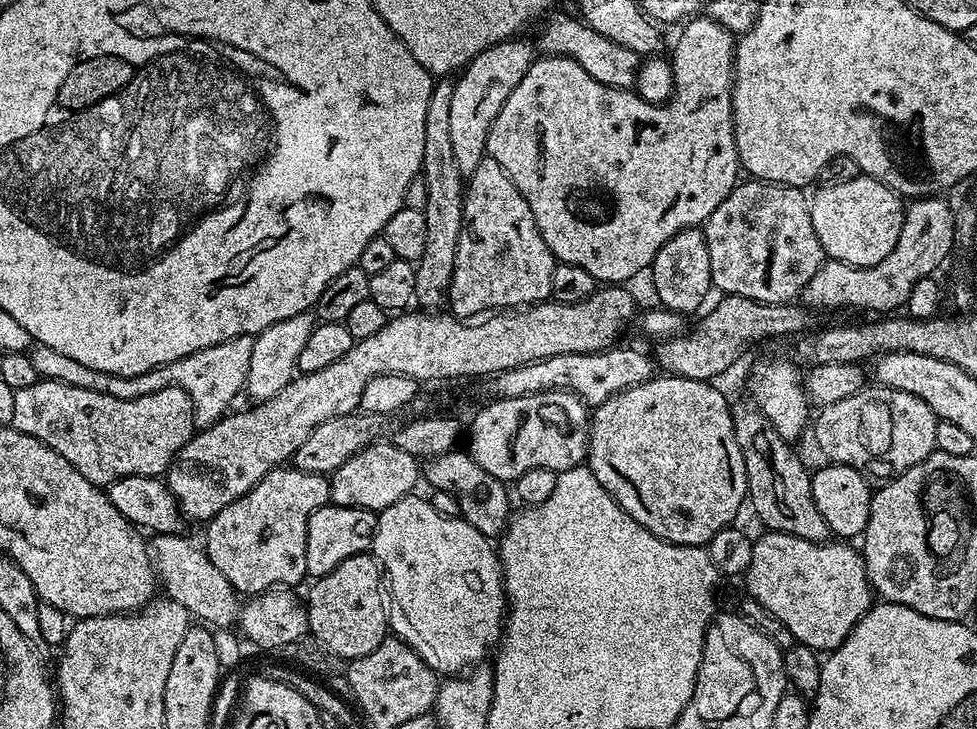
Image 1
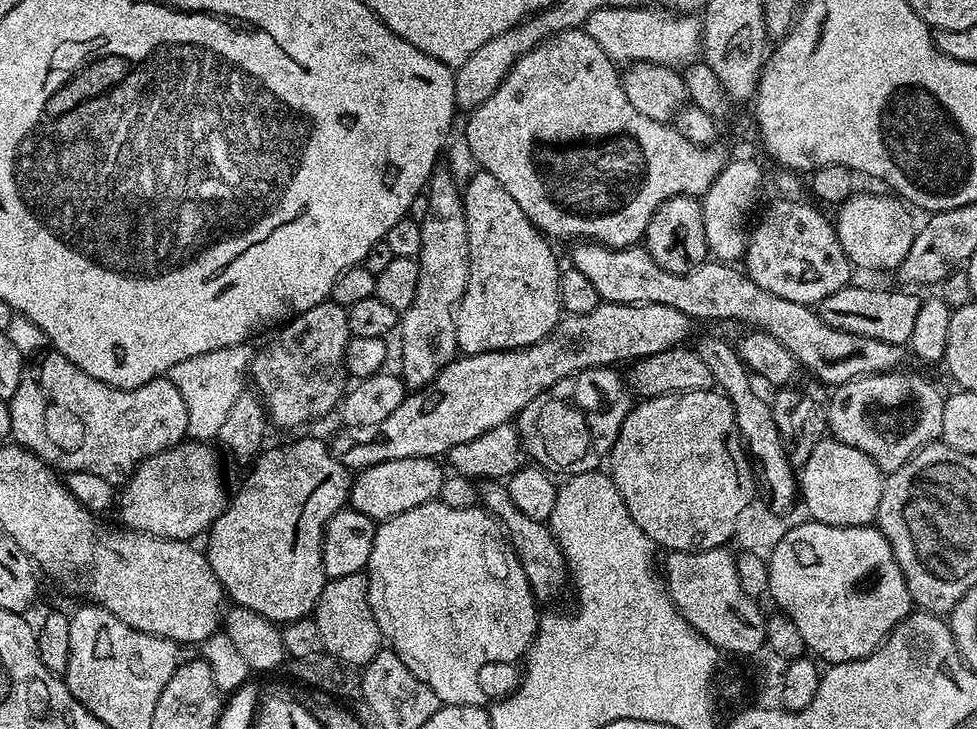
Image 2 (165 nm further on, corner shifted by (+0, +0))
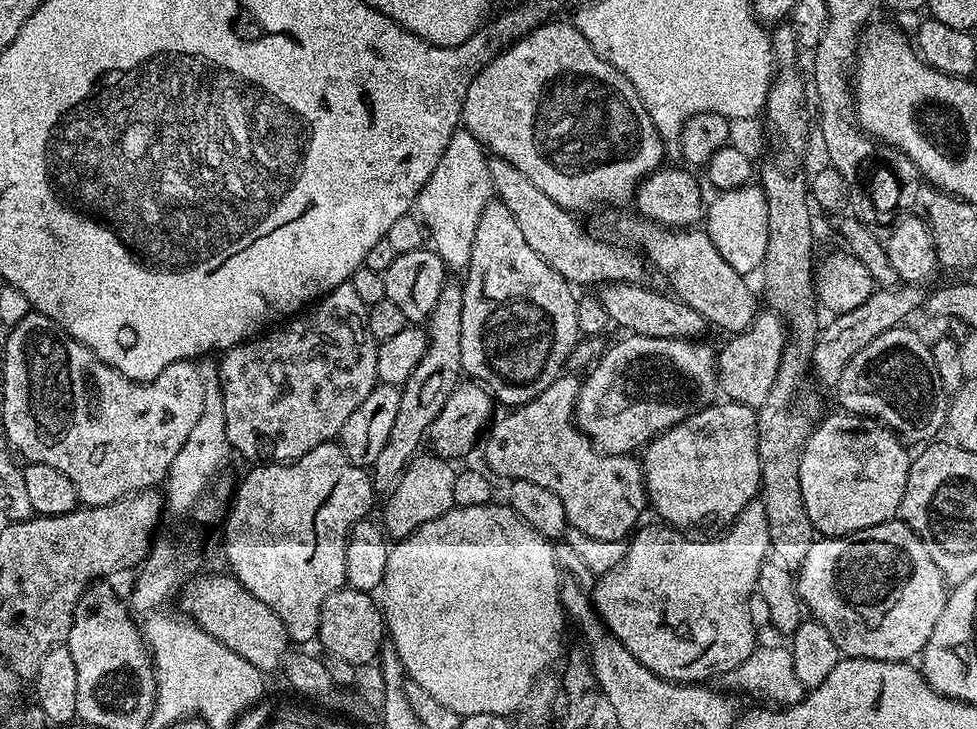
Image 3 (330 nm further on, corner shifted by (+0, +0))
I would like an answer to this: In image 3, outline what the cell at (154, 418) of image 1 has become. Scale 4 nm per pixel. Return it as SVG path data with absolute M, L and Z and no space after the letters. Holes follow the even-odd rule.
M35 310L28 312L26 318L22 318L22 322L13 326L7 335L8 337L4 340L4 432L8 435L7 443L21 457L24 455L25 461L54 466L54 470L62 470L62 474L66 474L66 478L70 478L70 482L74 484L77 501L89 508L106 506L110 502L118 502L124 496L131 496L134 492L146 492L165 483L174 457L178 455L178 450L182 450L182 442L186 442L190 429L202 416L204 387L200 369L192 360L175 360L173 364L166 366L166 370L162 370L162 374L158 374L158 378L153 380L131 380L106 362L102 362L90 349L82 346L82 342L63 332L50 318L46 318L41 312Z

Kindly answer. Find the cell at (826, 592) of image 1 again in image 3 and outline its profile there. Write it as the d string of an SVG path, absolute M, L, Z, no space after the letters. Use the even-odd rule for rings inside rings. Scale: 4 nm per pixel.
M893 518L849 536L813 539L796 576L796 592L807 615L830 630L830 638L834 638L845 657L908 662L923 653L930 634L934 634L934 626L938 626L938 618L942 618L944 603L948 601L949 589L918 534L903 520Z

